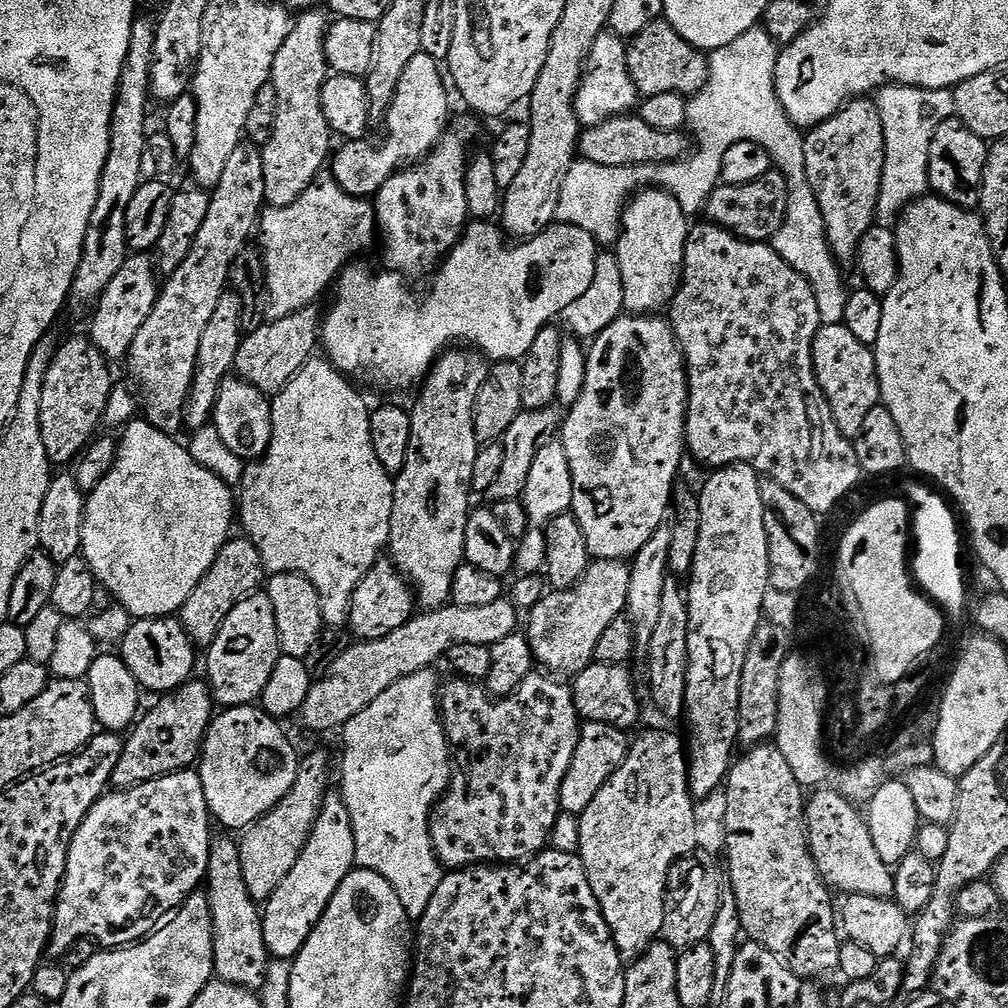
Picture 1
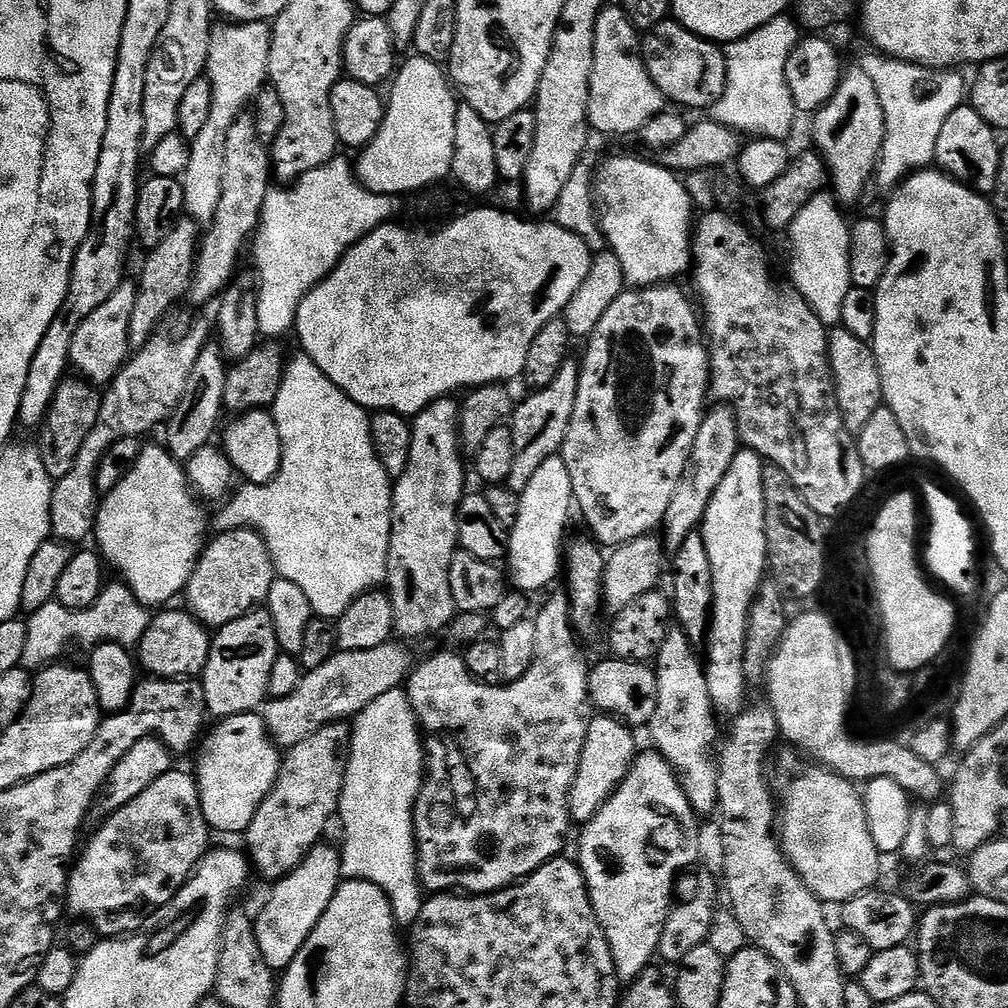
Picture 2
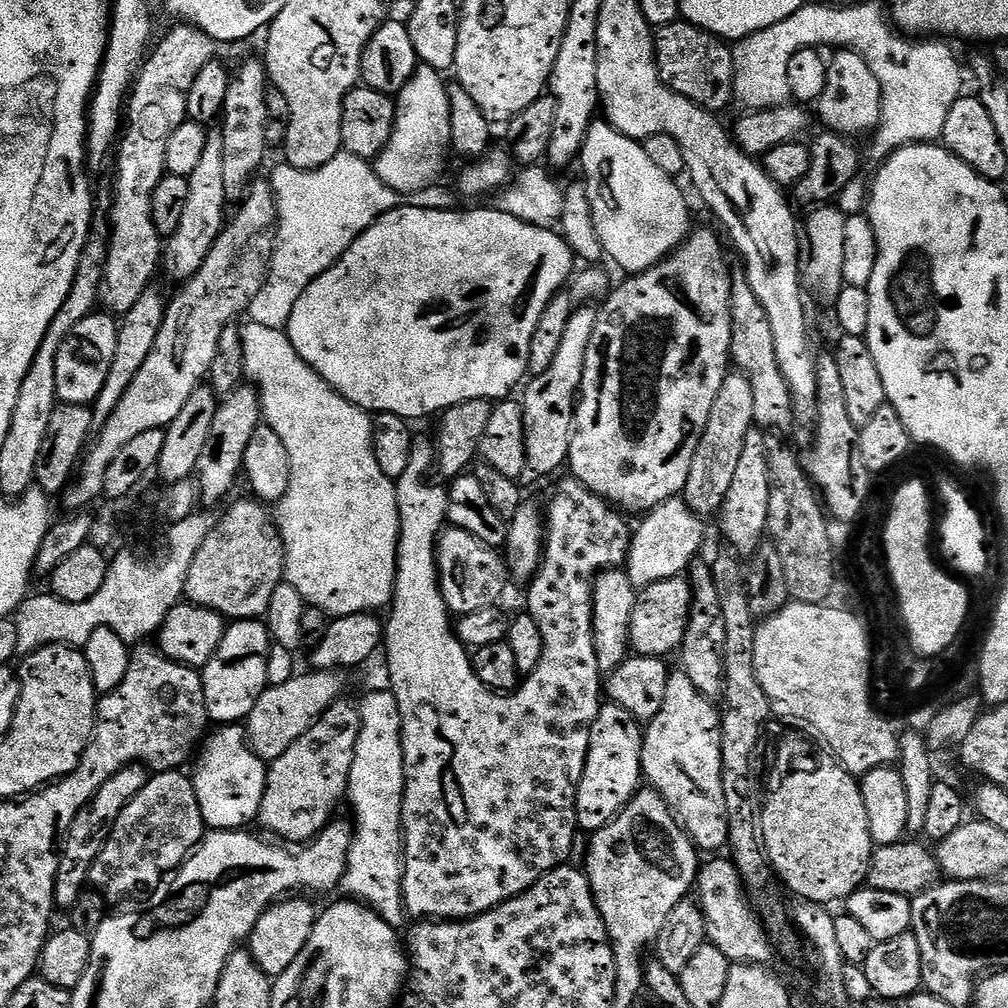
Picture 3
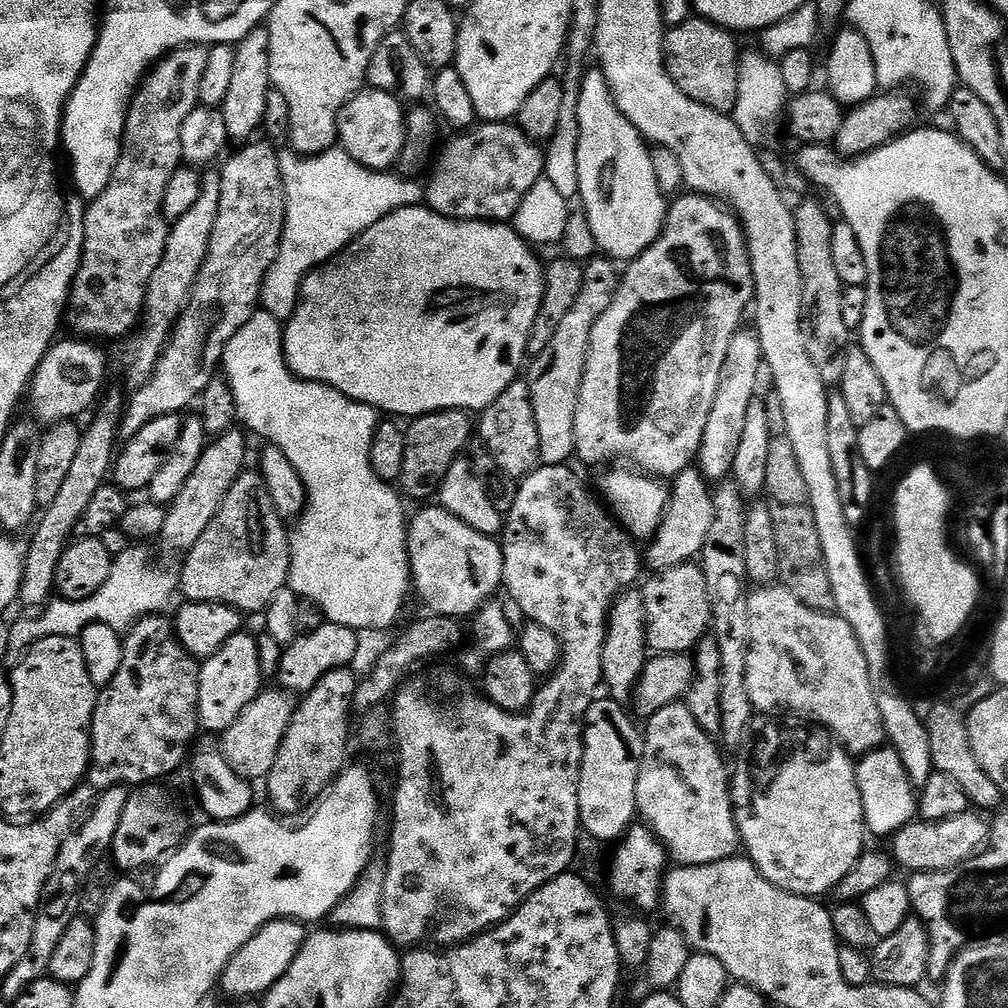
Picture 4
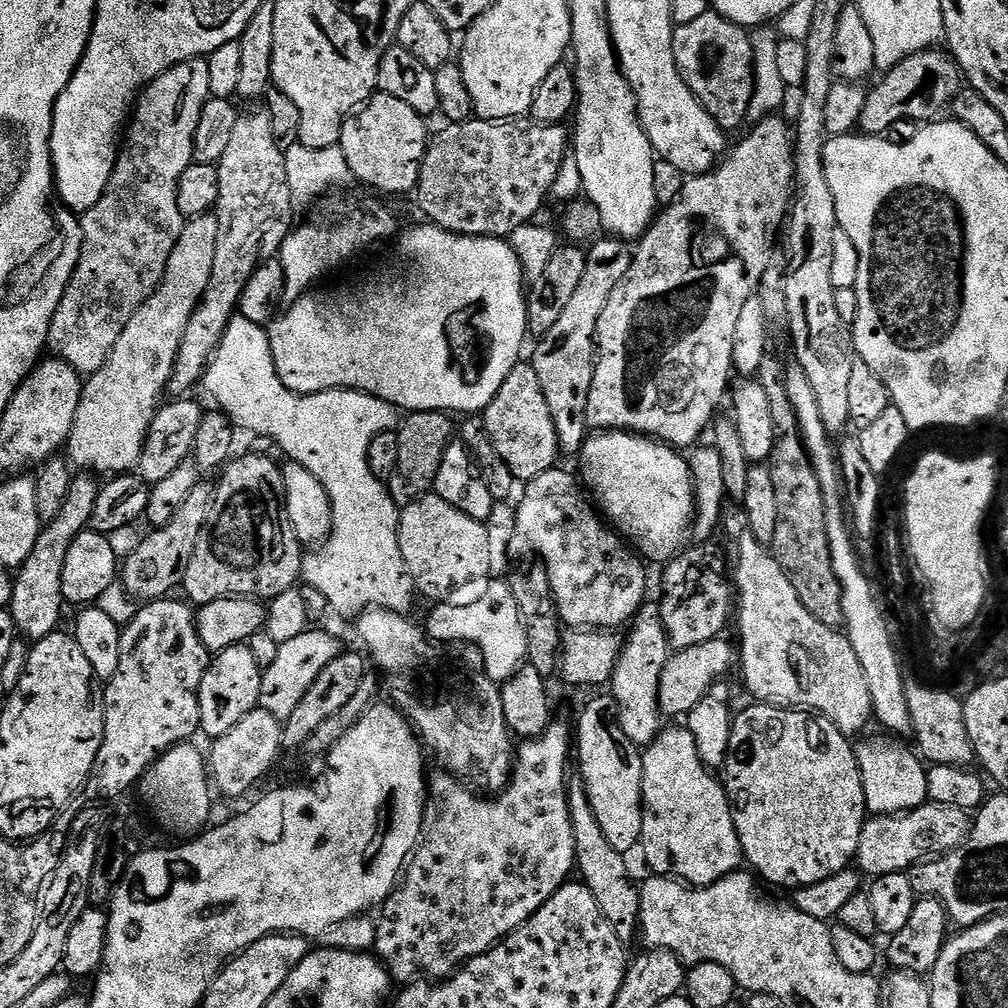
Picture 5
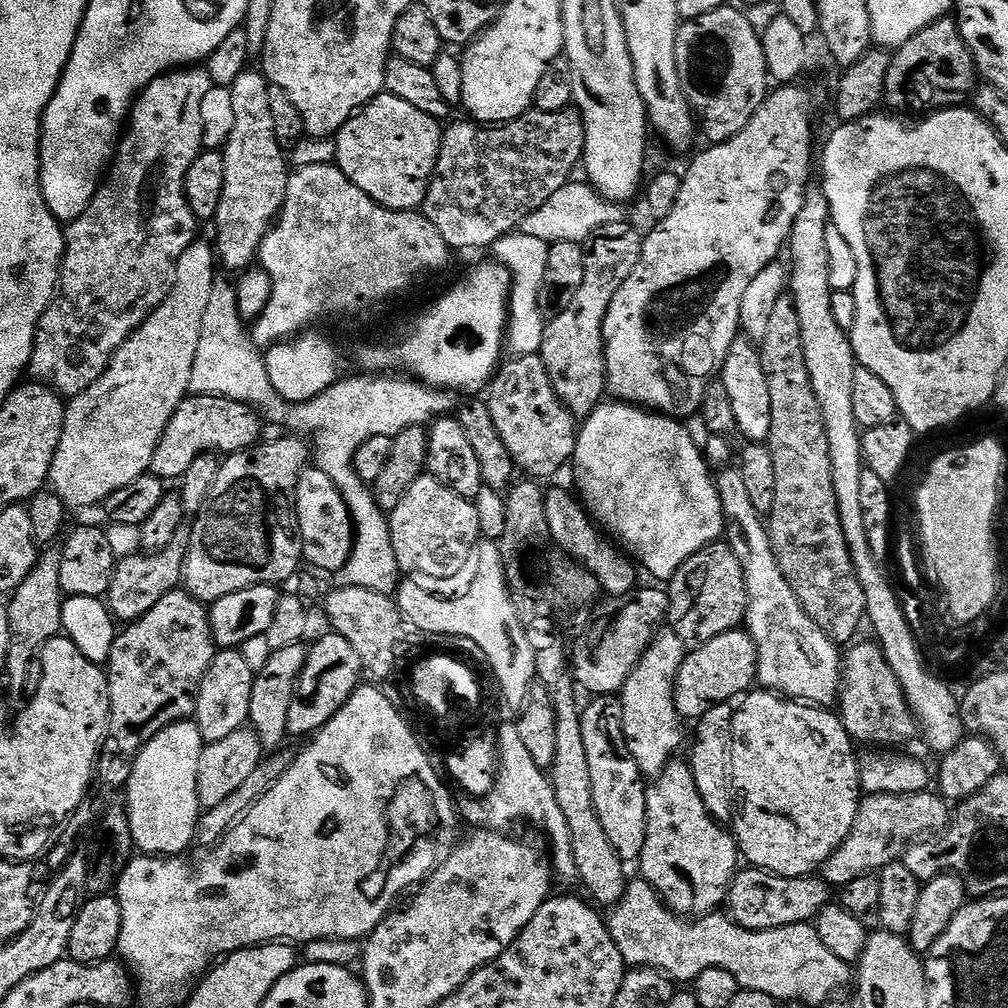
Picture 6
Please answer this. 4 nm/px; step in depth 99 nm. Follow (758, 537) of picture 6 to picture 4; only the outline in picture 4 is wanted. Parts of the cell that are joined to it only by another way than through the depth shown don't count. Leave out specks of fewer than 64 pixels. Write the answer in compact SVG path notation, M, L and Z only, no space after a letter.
M760 586L749 595L750 602L750 646L746 654L746 690L750 694L750 702L757 713L772 712L775 708L785 708L788 712L805 712L808 716L813 716L817 720L817 725L823 726L835 739L840 741L846 751L853 757L859 758L868 752L873 752L876 748L885 743L884 723L882 714L878 714L878 702L874 698L874 690L870 682L870 674L866 666L866 658L862 654L862 646L854 634L854 630L838 614L829 614L827 612L816 612L813 608L808 608L789 588L783 586Z

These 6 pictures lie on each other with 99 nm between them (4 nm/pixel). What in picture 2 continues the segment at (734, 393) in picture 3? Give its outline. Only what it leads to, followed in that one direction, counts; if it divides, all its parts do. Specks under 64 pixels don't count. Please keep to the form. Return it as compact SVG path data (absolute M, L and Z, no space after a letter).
M726 404L709 407L705 411L704 421L698 426L698 438L694 438L686 470L682 470L682 478L678 478L678 487L674 489L670 506L666 509L662 541L669 553L675 554L678 546L682 546L682 542L686 542L686 538L690 538L690 534L703 525L710 498L714 498L714 490L718 490L722 478L726 478L726 470L730 470L730 462L734 462L734 454L741 447L736 411Z

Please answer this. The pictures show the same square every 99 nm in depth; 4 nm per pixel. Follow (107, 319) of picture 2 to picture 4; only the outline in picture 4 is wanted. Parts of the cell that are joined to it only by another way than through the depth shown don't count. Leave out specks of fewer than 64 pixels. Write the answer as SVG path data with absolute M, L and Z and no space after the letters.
M60 338L53 343L42 358L42 362L36 367L36 373L32 376L30 387L26 392L27 399L32 399L32 408L36 411L35 419L44 426L58 424L62 420L75 421L80 418L76 416L82 415L88 407L91 409L97 403L96 395L104 386L108 360L100 349L103 347L96 342L71 339Z

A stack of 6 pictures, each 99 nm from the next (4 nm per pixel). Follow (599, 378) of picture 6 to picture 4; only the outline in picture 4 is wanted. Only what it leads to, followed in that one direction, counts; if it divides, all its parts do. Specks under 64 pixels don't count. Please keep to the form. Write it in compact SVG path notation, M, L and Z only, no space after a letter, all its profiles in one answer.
M611 259L588 260L584 264L582 294L578 294L574 306L566 313L566 318L562 318L550 346L546 346L546 350L542 350L542 354L531 361L532 369L531 364L527 369L528 389L534 406L535 421L538 422L541 465L568 464L576 456L574 418L578 410L582 374L586 370L586 358L590 350L590 334L598 318L602 318L602 314L610 310L610 302L614 302L621 279L621 269Z

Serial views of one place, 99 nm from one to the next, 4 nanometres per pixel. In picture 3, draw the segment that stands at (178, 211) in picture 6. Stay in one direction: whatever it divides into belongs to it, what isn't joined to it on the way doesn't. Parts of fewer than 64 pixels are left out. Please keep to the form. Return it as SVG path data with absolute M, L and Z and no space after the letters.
M183 22L175 25L164 37L155 41L145 61L140 65L140 71L130 89L126 100L126 127L118 140L116 156L116 189L112 192L110 203L110 231L108 233L108 251L104 254L104 282L100 285L100 304L109 313L123 314L142 298L142 294L153 283L156 268L162 264L162 238L154 226L152 217L152 195L166 175L166 142L170 134L188 119L186 98L190 94L190 86L194 86L194 78L202 71L206 62L217 59L217 41L205 34L200 28Z

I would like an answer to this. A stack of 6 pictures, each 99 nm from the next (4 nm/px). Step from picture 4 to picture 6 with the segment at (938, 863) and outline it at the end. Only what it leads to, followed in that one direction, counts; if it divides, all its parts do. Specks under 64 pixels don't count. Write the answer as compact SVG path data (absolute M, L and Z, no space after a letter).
M933 791L904 795L866 794L860 801L850 834L824 863L822 879L829 886L843 886L859 876L879 873L887 864L899 861L909 844L939 833L949 823L949 801Z

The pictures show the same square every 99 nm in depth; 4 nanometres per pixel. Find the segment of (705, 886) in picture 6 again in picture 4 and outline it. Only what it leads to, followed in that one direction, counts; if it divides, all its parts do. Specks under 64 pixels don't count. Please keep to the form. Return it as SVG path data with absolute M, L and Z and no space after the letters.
M677 702L666 706L662 710L658 710L658 714L647 717L646 724L648 728L643 729L644 734L644 757L640 760L640 773L638 774L638 790L636 791L636 810L639 819L643 821L647 827L651 828L656 837L660 839L660 843L668 850L669 857L677 865L689 868L690 866L706 866L714 862L722 862L726 858L737 855L741 851L740 831L736 825L736 811L732 808L732 786L730 783L730 768L724 765L724 760L720 757L720 752L716 749L717 741L709 736L706 730L702 730L702 726L698 726L697 719L694 714L690 714L687 703Z

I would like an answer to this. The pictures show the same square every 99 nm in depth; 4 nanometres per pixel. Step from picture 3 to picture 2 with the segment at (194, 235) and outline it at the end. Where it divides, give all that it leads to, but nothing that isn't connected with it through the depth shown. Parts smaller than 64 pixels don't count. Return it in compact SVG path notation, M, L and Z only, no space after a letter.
M217 23L212 30L206 69L206 79L212 83L210 122L206 122L206 127L198 133L198 138L190 141L192 146L190 166L186 166L182 177L184 212L200 226L211 224L214 210L218 208L218 198L222 198L226 134L230 134L230 126L234 126L234 122L247 109L244 107L247 104L249 107L261 88L265 87L272 45L272 30L267 23L220 23Z

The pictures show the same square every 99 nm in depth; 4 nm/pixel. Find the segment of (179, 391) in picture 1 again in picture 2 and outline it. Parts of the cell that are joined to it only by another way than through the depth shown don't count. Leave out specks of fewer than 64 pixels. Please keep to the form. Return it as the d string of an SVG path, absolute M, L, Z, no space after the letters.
M240 115L234 126L230 126L230 134L226 134L222 198L218 198L218 208L214 210L214 218L211 224L207 225L198 245L196 268L192 271L192 281L188 286L187 302L208 304L213 299L213 303L232 283L238 272L236 263L240 260L240 251L243 248L245 251L250 237L256 231L256 225L260 222L260 211L270 190L268 176L270 180L272 175L270 152L258 138L255 115Z

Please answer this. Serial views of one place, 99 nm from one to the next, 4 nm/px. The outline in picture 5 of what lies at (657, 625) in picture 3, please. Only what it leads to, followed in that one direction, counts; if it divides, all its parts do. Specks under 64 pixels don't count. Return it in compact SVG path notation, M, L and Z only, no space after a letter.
M693 546L694 548L681 551L679 554L667 561L664 572L664 593L658 597L660 606L660 617L666 626L668 641L672 643L673 649L679 650L698 646L702 642L710 642L721 635L720 632L728 624L728 615L734 612L734 588L723 576L724 560L720 552L712 546Z

